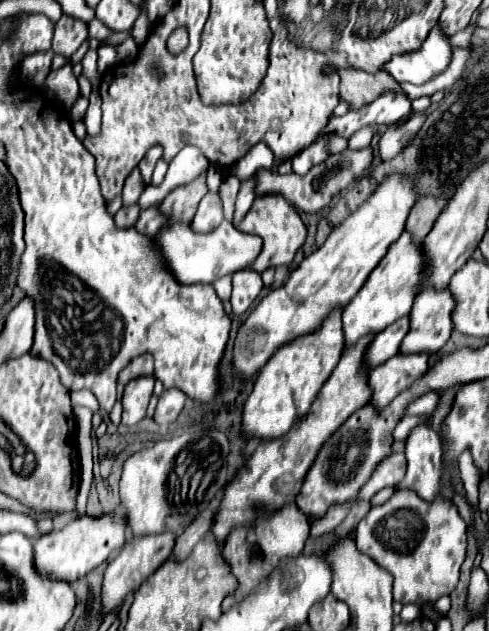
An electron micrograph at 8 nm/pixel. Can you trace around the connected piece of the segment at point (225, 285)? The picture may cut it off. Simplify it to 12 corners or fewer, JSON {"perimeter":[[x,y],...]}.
{"perimeter":[[232,276],[212,282],[220,300],[230,300]]}

